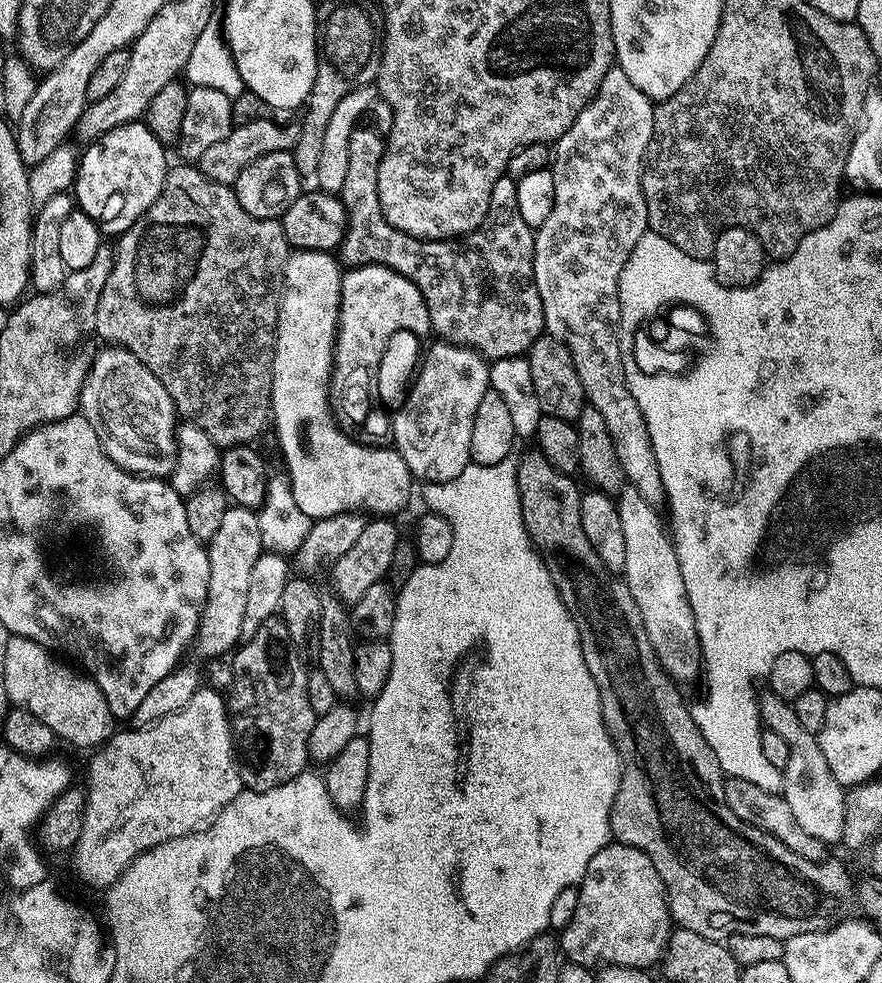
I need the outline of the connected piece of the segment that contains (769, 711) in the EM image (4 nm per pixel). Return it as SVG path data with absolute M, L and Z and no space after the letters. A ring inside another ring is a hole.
M771 690L765 691L759 697L760 718L763 727L770 732L782 734L786 746L790 750L790 758L782 770L784 786L782 795L786 806L794 814L796 821L801 824L802 830L814 834L825 846L842 841L842 818L844 817L845 785L830 774L830 766L826 766L826 758L822 758L822 750L817 733L806 730L798 722L798 714L794 714L791 703L775 696Z

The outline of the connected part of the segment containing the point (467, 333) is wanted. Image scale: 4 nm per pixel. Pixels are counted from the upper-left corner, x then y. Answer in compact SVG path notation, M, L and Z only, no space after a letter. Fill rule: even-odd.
M368 122L356 127L348 139L346 178L338 189L338 199L344 204L346 213L344 239L338 247L339 259L348 266L381 264L414 282L426 302L431 331L436 331L441 341L473 348L489 362L511 356L524 356L529 346L538 337L545 335L545 331L542 298L534 282L536 237L534 229L526 226L526 222L522 222L522 214L518 214L516 181L505 174L498 178L498 182L494 182L486 218L470 234L455 240L419 240L390 226L380 210L376 178L378 162L382 162L385 139L385 133L371 128Z

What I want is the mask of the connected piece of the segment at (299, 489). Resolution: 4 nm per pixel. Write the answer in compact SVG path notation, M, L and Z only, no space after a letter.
M293 251L284 264L280 309L276 319L270 424L273 429L276 427L276 440L288 467L286 475L292 484L294 502L298 502L298 510L312 517L313 521L357 510L372 512L368 514L392 514L388 512L398 511L407 502L408 491L414 485L412 472L395 447L360 443L336 423L336 417L330 411L328 383L332 381L332 351L336 348L336 319L340 317L341 275L341 265L333 255Z

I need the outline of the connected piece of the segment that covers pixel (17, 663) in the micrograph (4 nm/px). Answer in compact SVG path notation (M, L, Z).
M9 635L2 656L2 682L6 686L9 705L30 710L30 714L38 718L38 722L50 726L53 734L63 743L65 740L80 748L95 750L112 735L114 718L110 714L110 706L106 706L106 694L98 690L91 676L81 674L75 667L69 666L30 638Z

